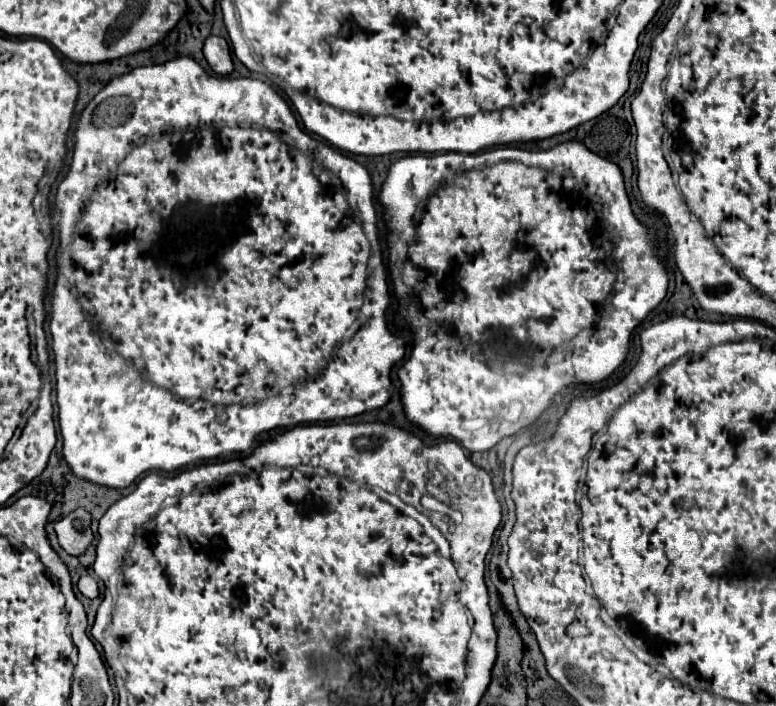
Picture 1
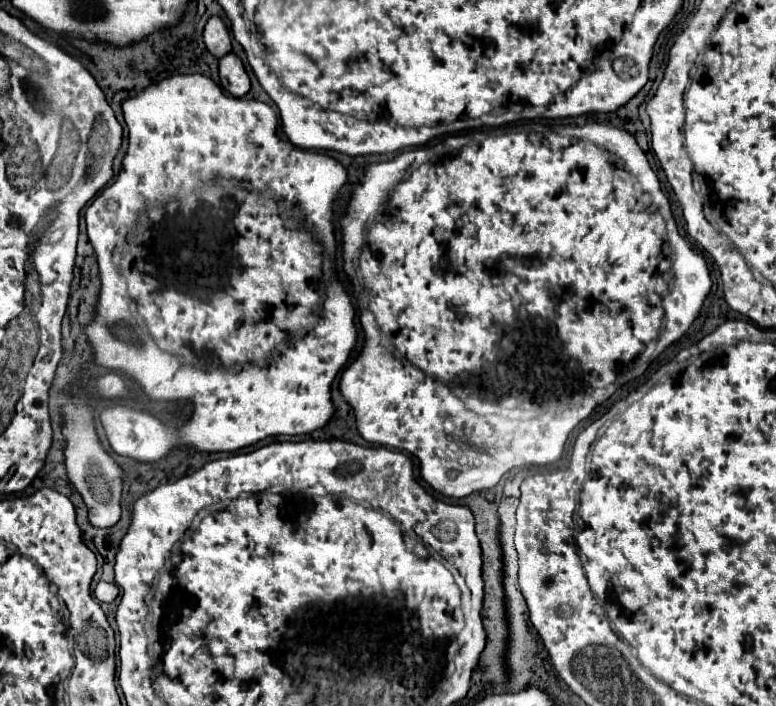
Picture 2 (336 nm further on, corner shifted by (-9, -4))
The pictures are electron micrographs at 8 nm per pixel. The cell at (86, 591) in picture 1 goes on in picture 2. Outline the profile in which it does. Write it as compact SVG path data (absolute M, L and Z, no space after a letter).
M98 582L94 588L94 594L100 602L112 602L118 596L118 586L108 584L108 582Z

